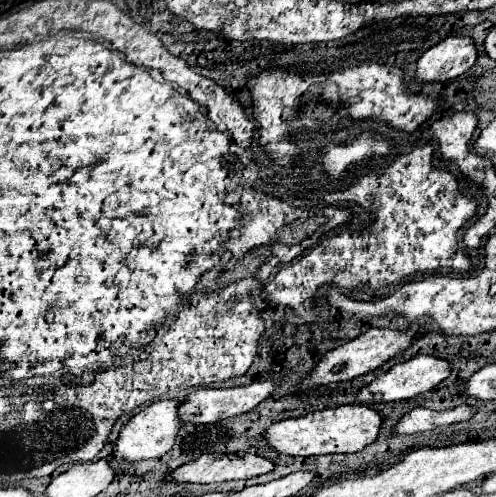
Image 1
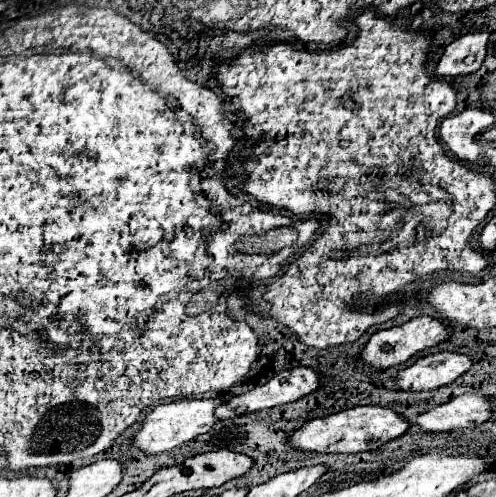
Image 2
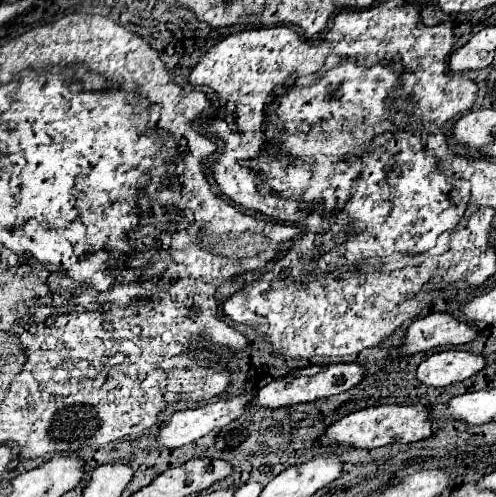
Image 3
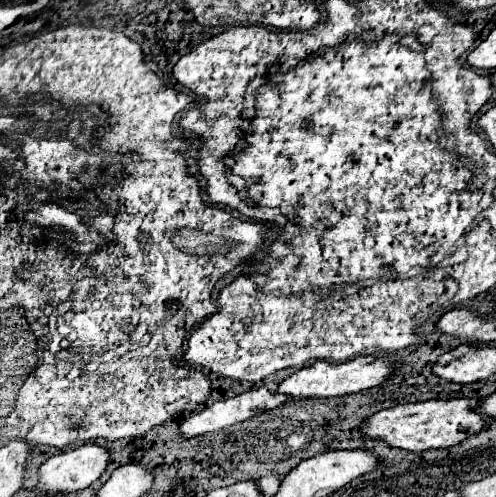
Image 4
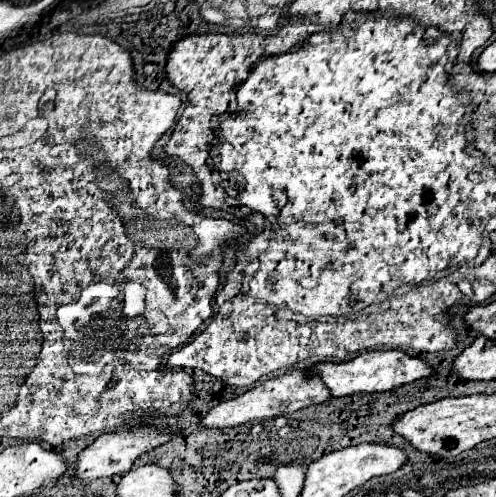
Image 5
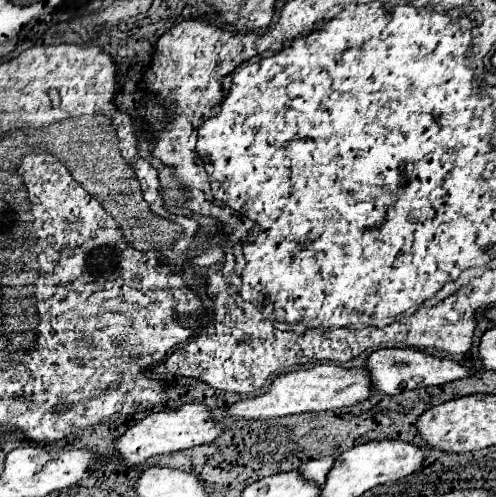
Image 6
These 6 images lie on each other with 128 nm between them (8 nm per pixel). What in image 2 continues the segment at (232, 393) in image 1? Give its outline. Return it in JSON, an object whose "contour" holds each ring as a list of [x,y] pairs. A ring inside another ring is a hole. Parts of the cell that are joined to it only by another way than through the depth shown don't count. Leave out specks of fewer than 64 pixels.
{"contour":[[[304,366],[290,368],[290,370],[280,372],[266,384],[256,386],[254,390],[250,390],[246,394],[230,398],[230,402],[216,408],[216,416],[218,416],[218,420],[222,420],[222,418],[242,416],[248,412],[258,412],[264,408],[282,406],[282,404],[300,400],[300,398],[316,392],[320,388],[320,384],[322,384],[322,380],[316,370],[304,368]]]}

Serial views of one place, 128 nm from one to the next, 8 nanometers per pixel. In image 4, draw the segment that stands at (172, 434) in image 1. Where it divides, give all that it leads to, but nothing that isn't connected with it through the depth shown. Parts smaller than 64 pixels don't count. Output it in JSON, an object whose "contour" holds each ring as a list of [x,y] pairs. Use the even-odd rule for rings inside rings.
{"contour":[[[270,382],[260,388],[248,390],[240,396],[234,396],[234,398],[228,398],[222,402],[214,402],[206,410],[186,418],[180,424],[180,434],[190,438],[196,434],[222,430],[222,428],[228,428],[236,422],[244,422],[246,418],[256,416],[264,410],[278,408],[290,400],[292,400],[290,396],[278,392],[278,382]]]}

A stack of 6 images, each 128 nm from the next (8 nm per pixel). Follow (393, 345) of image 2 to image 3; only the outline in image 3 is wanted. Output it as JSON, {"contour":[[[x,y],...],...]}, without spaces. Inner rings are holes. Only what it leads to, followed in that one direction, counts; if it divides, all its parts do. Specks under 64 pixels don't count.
{"contour":[[[434,312],[426,318],[418,318],[406,332],[404,344],[398,352],[410,356],[420,350],[432,350],[436,346],[458,346],[472,342],[478,334],[478,328],[452,318],[446,312]]]}

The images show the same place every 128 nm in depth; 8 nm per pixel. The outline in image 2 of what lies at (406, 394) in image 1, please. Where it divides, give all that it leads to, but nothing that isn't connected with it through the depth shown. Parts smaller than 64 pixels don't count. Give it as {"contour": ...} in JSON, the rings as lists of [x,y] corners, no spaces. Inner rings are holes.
{"contour":[[[438,352],[438,354],[422,356],[410,368],[400,370],[398,376],[396,376],[396,382],[398,382],[398,386],[402,390],[414,390],[414,392],[434,390],[434,388],[440,388],[440,386],[446,386],[446,384],[454,382],[458,376],[462,376],[464,372],[468,372],[470,366],[472,366],[472,358],[466,356],[466,354],[458,354],[458,352]]]}

